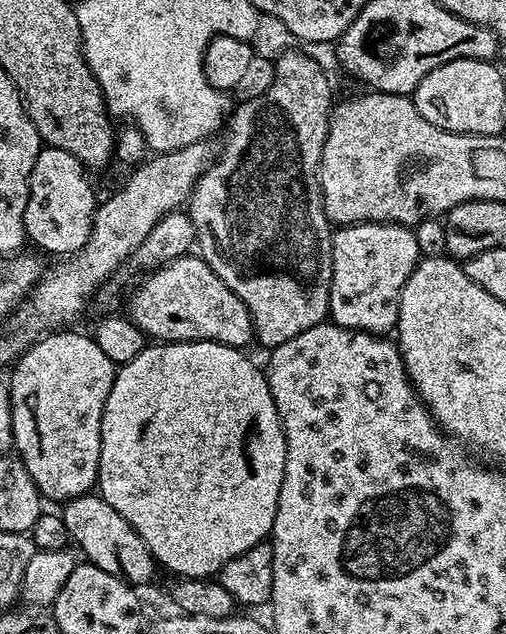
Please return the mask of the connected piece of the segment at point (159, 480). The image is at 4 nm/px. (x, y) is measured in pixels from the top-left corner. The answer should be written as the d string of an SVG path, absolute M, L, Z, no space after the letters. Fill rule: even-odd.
M164 343L162 345L144 346L133 361L122 364L115 372L113 389L109 389L109 397L105 401L105 409L101 417L101 457L99 458L98 494L103 500L145 541L151 556L160 568L168 567L175 577L184 579L206 579L218 576L219 570L233 557L241 557L253 545L264 542L273 529L273 521L277 517L277 497L281 497L281 481L285 477L285 437L283 426L277 413L277 405L273 401L273 393L267 384L266 374L251 359L243 356L238 347L226 347L224 343Z

